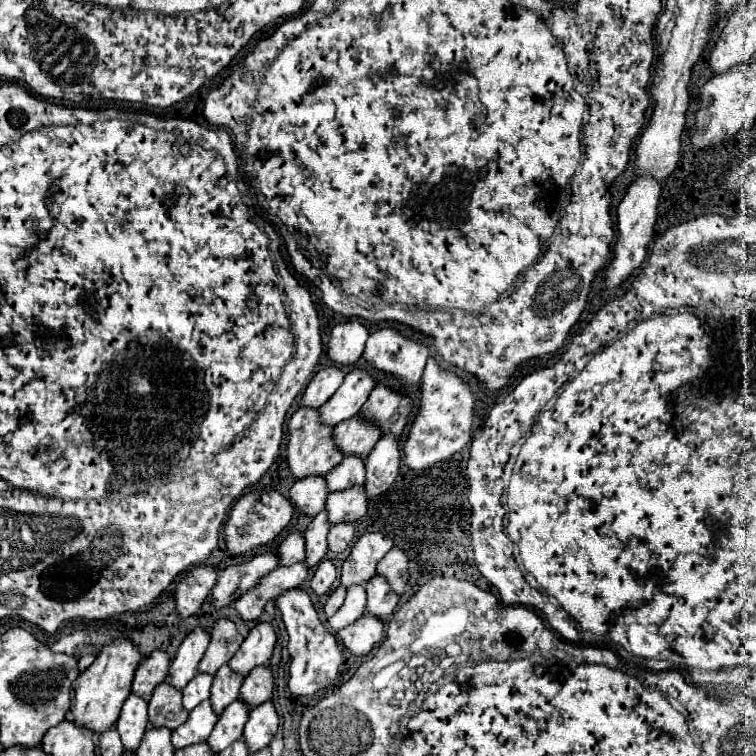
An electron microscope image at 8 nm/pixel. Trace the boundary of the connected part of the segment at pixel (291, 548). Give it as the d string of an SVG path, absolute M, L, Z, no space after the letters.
M291 532L279 546L277 546L279 566L291 566L305 558L305 542L301 532Z

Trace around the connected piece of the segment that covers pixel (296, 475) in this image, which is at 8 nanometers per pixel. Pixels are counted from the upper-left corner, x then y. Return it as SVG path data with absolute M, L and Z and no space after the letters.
M303 408L295 410L295 414L289 418L287 424L289 436L285 448L287 448L287 464L293 480L307 478L307 476L325 476L343 460L343 454L335 450L335 442L331 442L333 430L327 430L327 426L319 426L317 420L319 420L317 410L303 410Z

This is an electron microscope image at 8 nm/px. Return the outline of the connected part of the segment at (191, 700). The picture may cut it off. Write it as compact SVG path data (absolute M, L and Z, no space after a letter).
M197 674L185 688L183 688L183 708L193 710L199 706L203 700L209 698L209 688L211 688L211 674Z

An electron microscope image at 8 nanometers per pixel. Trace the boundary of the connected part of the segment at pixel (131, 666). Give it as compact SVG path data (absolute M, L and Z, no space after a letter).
M117 640L111 646L103 648L101 654L95 658L95 662L79 674L75 680L75 696L71 704L71 712L75 716L75 724L81 728L87 728L95 734L103 734L111 726L115 726L121 706L131 694L131 682L137 668L137 662L141 660L141 654L137 646L133 646L129 640Z

